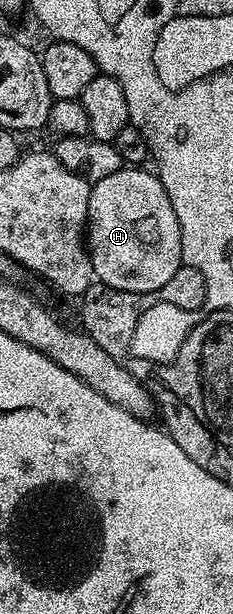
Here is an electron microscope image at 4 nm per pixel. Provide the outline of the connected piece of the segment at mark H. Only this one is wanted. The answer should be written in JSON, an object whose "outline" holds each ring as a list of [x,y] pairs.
{"outline":[[[123,167],[91,184],[85,232],[88,234],[88,252],[94,276],[101,284],[120,291],[157,293],[184,264],[182,236],[168,191],[164,191],[160,179],[153,172],[145,173],[144,170],[142,167]]]}

